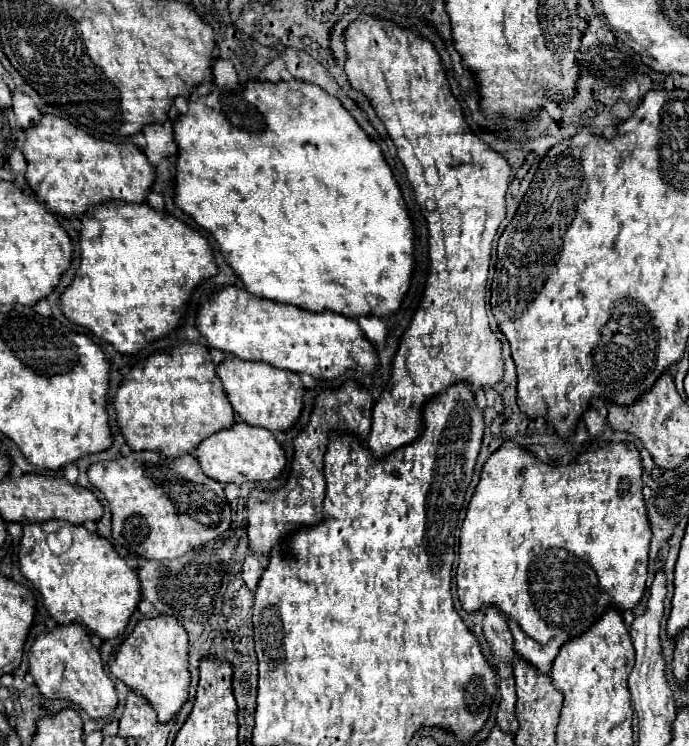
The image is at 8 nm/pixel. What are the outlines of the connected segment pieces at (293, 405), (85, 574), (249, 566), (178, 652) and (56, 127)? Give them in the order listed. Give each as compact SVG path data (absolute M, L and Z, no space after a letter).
M228 358L216 366L216 374L224 384L226 396L236 412L236 418L252 426L266 430L288 430L300 416L304 386L298 374L276 368L266 362L248 362L240 358Z
M54 518L54 520L22 526L18 562L22 576L28 582L32 582L32 586L40 592L44 608L58 624L78 622L90 632L98 634L102 640L116 638L126 628L128 618L136 610L136 602L142 596L136 572L126 564L124 558L118 556L118 552L112 548L112 544L106 538L88 532L84 526L76 526L64 520Z
M248 552L244 564L242 564L242 578L248 584L250 590L256 590L256 584L262 576L262 568L268 564L268 556L264 554L256 554L256 552Z
M158 614L156 618L142 618L134 630L118 646L114 662L108 670L122 680L130 690L140 692L156 710L158 720L170 720L188 698L188 634L172 614Z
M42 114L36 124L24 130L22 154L28 162L28 186L40 202L62 216L80 216L86 208L108 200L144 202L154 182L152 164L132 142L112 144L94 138L54 114Z

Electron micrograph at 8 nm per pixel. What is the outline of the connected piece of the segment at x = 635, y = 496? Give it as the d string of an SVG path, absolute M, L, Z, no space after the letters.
M504 440L504 444L486 460L482 468L480 482L476 486L476 492L468 504L466 518L460 530L460 548L458 548L458 598L462 602L462 608L466 612L480 610L488 604L500 608L508 618L510 618L510 632L514 634L514 648L516 652L534 664L540 672L550 672L552 662L564 642L570 638L578 636L580 632L588 630L608 606L616 606L618 610L634 608L646 586L646 572L648 572L648 546L650 546L650 522L646 516L646 506L642 498L642 462L640 462L640 452L632 442L598 442L590 444L588 450L584 450L574 462L562 466L562 464L552 464L552 462L542 462L536 458L528 448L518 446L514 440Z

